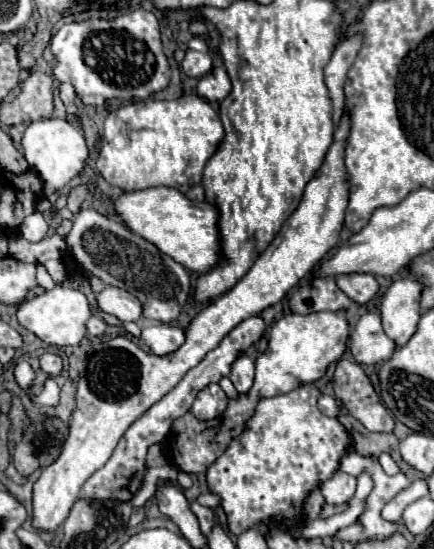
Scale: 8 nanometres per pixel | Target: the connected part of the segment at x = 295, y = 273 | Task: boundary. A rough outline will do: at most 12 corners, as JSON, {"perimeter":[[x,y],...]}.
{"perimeter":[[344,105],[296,211],[170,355],[128,337],[82,363],[70,435],[32,489],[58,531],[88,477],[244,319],[338,245],[348,205]]}

